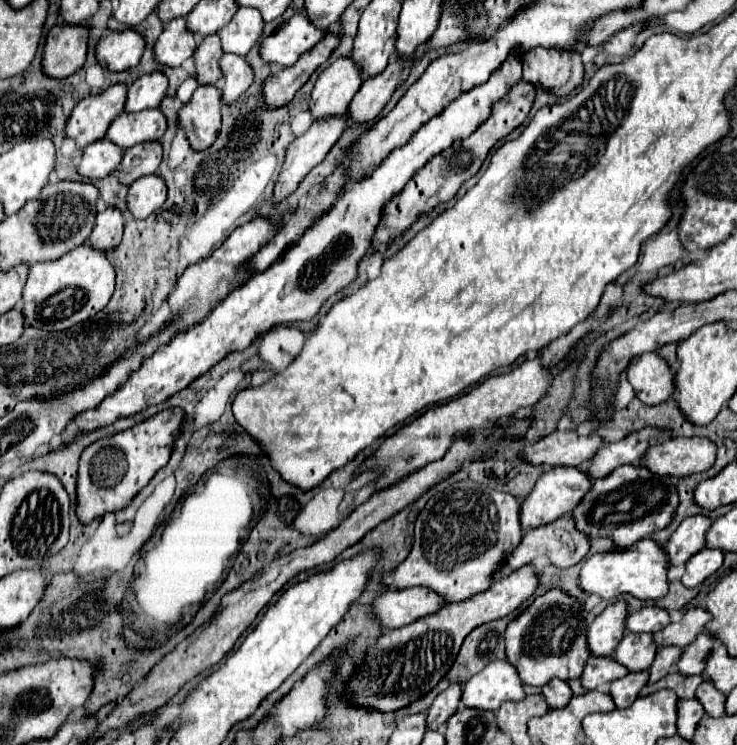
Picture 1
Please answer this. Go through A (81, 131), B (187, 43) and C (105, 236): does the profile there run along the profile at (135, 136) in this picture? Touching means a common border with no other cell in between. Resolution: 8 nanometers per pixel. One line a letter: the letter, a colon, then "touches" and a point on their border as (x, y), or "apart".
A: touches (111, 122)
B: apart
C: apart

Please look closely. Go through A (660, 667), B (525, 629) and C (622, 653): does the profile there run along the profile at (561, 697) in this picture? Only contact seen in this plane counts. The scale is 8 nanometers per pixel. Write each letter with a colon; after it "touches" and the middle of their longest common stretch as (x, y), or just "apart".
A: apart
B: touches (555, 678)
C: apart

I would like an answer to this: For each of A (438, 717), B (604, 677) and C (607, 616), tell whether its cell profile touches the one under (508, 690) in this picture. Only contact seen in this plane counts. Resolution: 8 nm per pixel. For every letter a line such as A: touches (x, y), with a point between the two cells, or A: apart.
A: touches (461, 695)
B: apart
C: apart

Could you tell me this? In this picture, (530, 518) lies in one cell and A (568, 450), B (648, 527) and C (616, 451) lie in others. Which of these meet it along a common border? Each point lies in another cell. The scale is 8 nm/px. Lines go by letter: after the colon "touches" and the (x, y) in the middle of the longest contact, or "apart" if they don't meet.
A: touches (566, 465)
B: touches (582, 497)
C: touches (588, 474)

